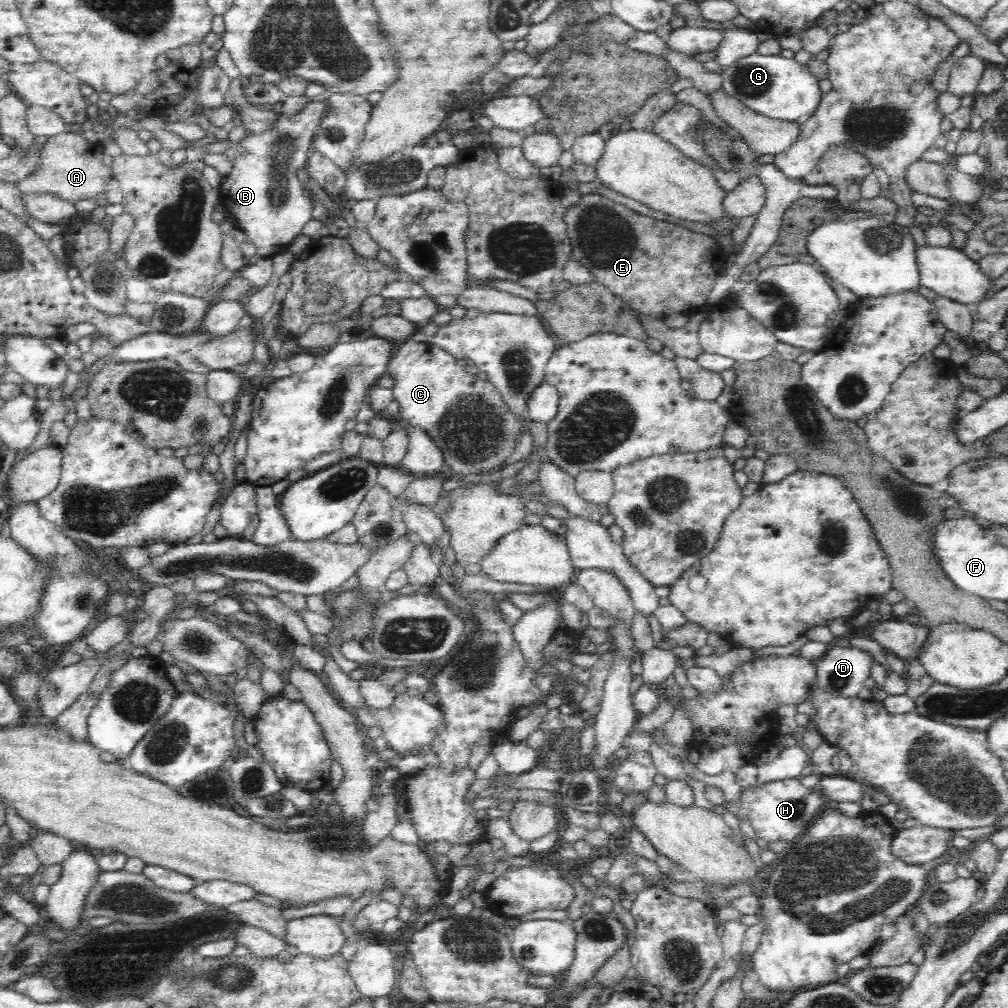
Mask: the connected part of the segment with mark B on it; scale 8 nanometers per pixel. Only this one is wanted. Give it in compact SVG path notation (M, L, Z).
M311 101L304 110L292 118L280 116L274 130L262 133L249 132L237 147L244 155L235 158L231 173L226 176L220 185L219 202L227 215L234 218L236 227L240 228L256 247L259 257L270 258L278 253L285 253L289 244L302 234L302 230L309 227L312 217L312 202L309 195L304 191L300 180L296 177L296 170L307 163L313 146L316 128L327 114L325 102Z

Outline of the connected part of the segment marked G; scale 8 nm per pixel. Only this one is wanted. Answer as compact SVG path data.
M752 54L721 70L721 87L749 110L770 120L798 124L807 122L818 110L823 95L808 65L782 56Z

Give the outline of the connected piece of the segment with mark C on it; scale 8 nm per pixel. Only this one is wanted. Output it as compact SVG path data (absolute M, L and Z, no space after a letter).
M410 338L398 344L387 368L393 376L395 385L391 388L393 397L399 404L399 416L410 426L417 426L428 433L428 436L440 447L444 463L450 466L452 474L490 475L496 466L506 467L508 458L518 441L520 425L518 419L508 411L506 403L500 397L500 391L488 380L478 379L464 370L464 365L455 356L444 349L427 342L425 338Z

